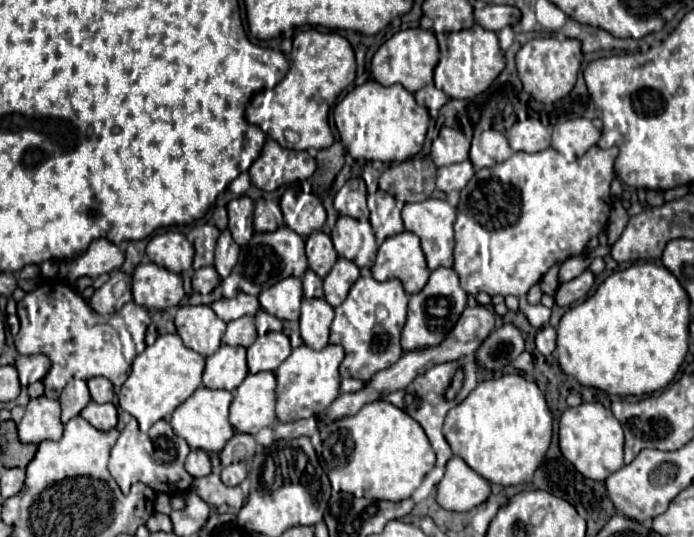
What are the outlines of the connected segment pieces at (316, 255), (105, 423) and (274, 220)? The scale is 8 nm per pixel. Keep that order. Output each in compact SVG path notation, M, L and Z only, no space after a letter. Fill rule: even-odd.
M314 232L308 236L306 256L308 256L310 270L314 270L320 278L324 278L338 260L338 254L334 252L330 236L324 232Z
M90 402L82 412L80 412L82 418L86 418L94 428L98 430L112 430L116 428L116 422L118 422L118 416L116 416L116 406L114 404L96 404L96 402Z
M260 198L254 208L254 228L256 232L274 232L283 224L283 214L279 202Z

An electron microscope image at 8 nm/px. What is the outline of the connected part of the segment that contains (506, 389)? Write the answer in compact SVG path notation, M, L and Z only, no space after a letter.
M506 374L480 382L462 404L448 412L444 438L452 452L488 482L500 486L524 484L546 456L552 440L552 416L536 382L520 374Z

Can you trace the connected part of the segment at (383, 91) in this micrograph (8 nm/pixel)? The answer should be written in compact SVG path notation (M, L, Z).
M368 80L362 86L350 90L336 104L334 122L340 140L352 158L404 162L422 150L430 116L428 110L424 106L418 106L414 96L400 84L382 86L376 80Z

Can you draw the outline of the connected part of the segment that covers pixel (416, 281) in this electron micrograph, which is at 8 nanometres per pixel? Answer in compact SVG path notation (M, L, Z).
M400 232L398 236L390 236L390 240L384 240L382 246L378 248L378 258L376 258L376 264L372 266L372 276L378 282L386 282L386 280L394 280L396 278L396 280L402 282L402 286L404 286L404 290L408 294L420 292L426 286L430 270L426 266L424 252L420 248L418 236L412 234L412 232Z

